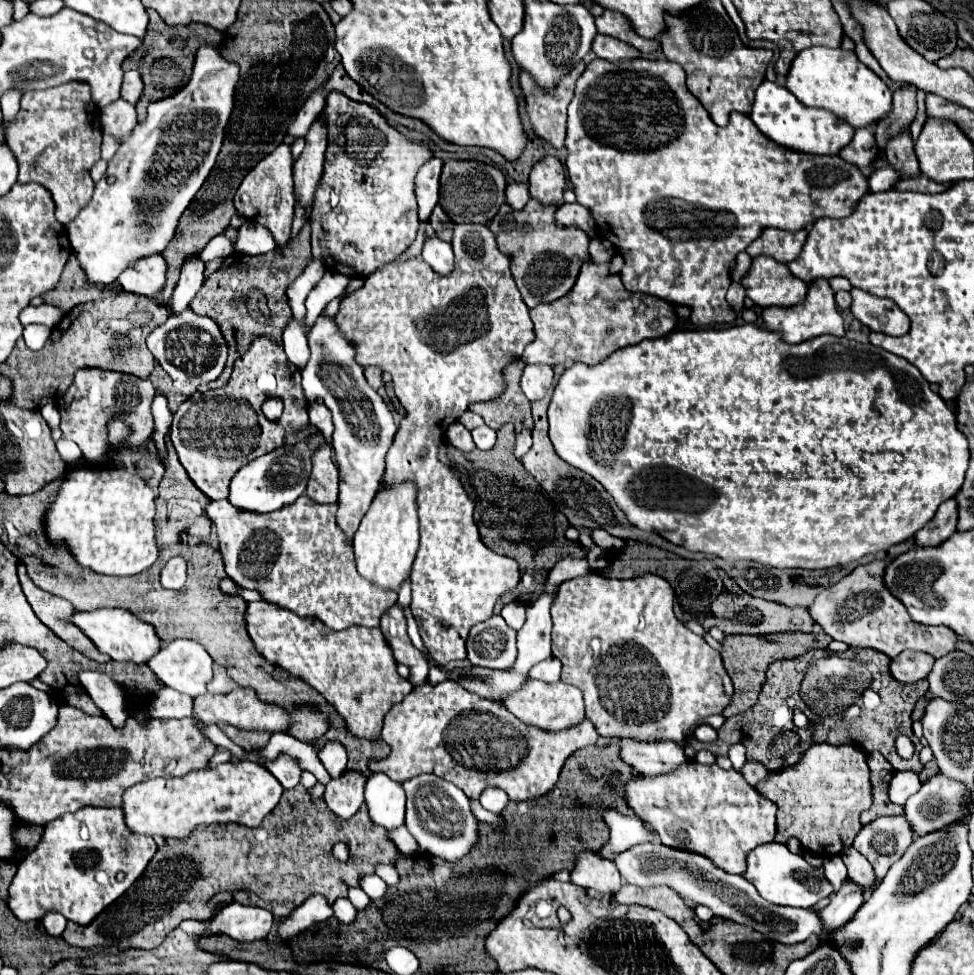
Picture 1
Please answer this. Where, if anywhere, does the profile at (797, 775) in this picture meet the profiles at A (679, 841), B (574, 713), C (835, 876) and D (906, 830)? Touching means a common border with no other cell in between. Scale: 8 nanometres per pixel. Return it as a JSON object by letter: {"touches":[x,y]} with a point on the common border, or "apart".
{"A":{"touches":[776,810]},"B":"apart","C":{"touches":[832,855]},"D":{"touches":[856,835]}}

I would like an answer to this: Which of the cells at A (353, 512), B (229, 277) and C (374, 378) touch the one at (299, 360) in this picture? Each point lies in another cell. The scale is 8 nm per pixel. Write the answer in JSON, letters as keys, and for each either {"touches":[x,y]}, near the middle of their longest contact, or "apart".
{"A":{"touches":[309,352]},"B":{"touches":[284,330]},"C":"apart"}

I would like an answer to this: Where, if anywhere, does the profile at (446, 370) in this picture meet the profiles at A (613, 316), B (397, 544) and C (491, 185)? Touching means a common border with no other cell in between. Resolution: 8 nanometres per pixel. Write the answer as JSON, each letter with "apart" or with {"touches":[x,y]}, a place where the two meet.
{"A":{"touches":[534,333]},"B":{"touches":[415,502]},"C":{"touches":[472,222]}}

